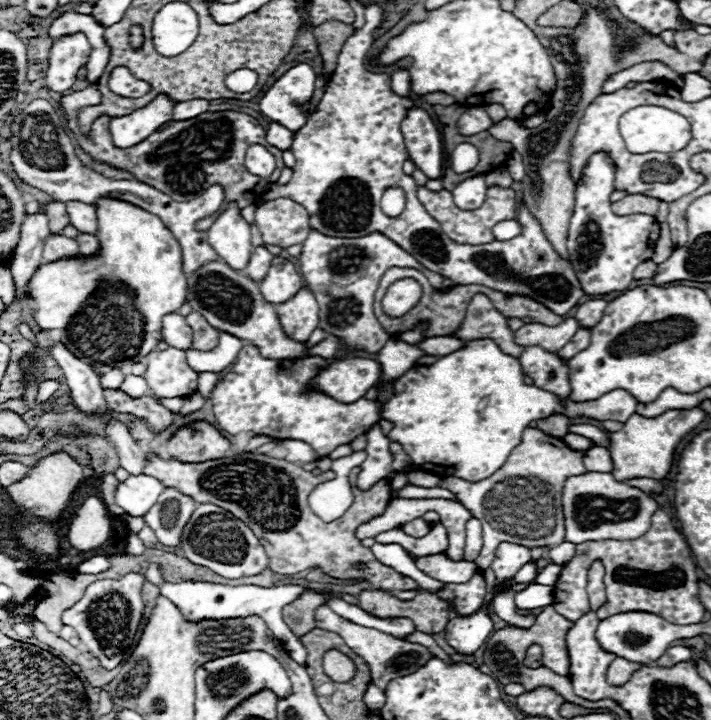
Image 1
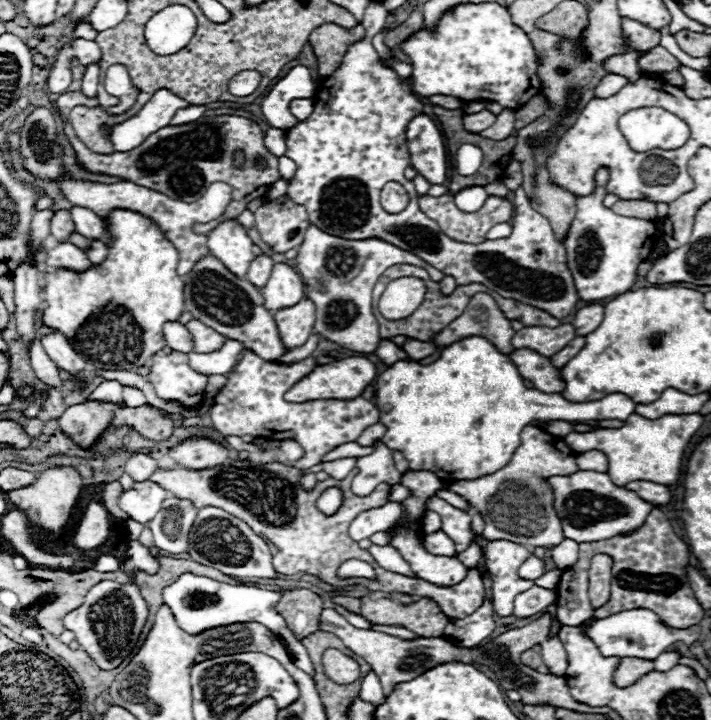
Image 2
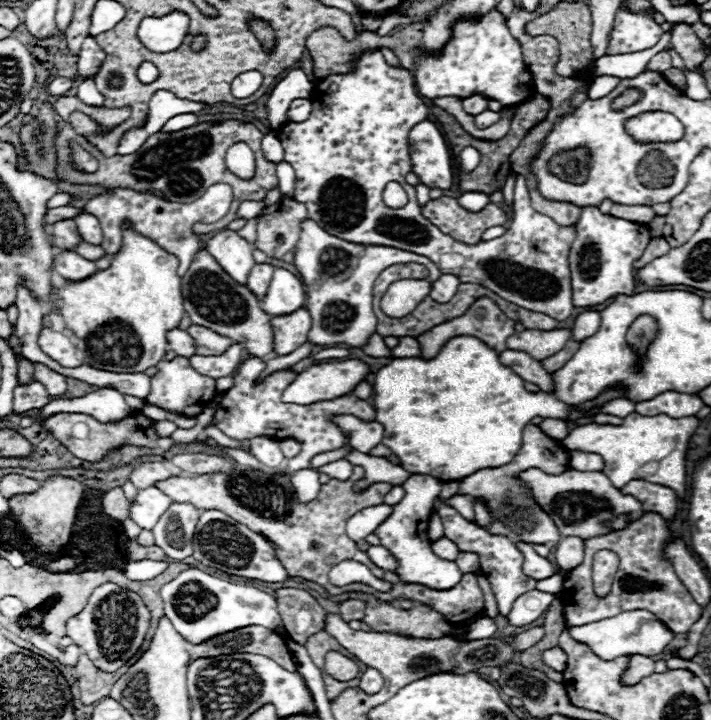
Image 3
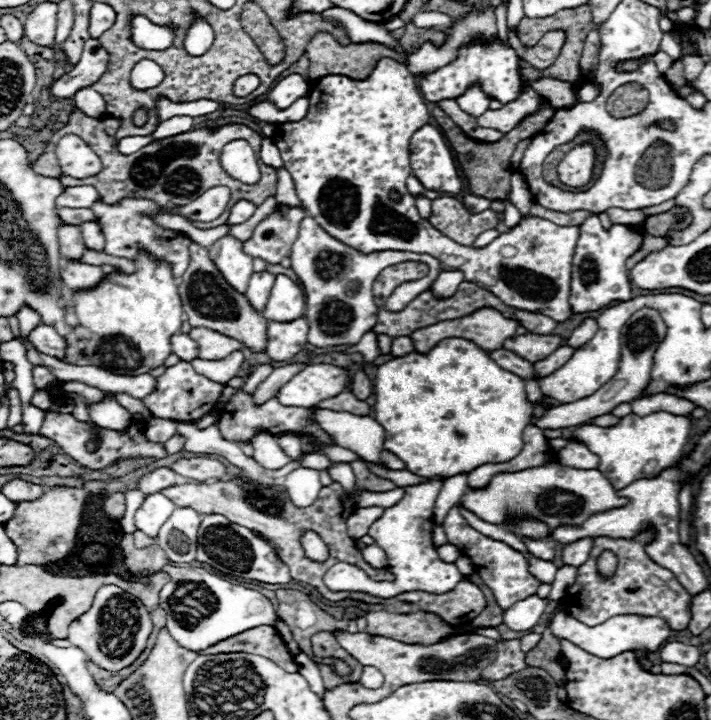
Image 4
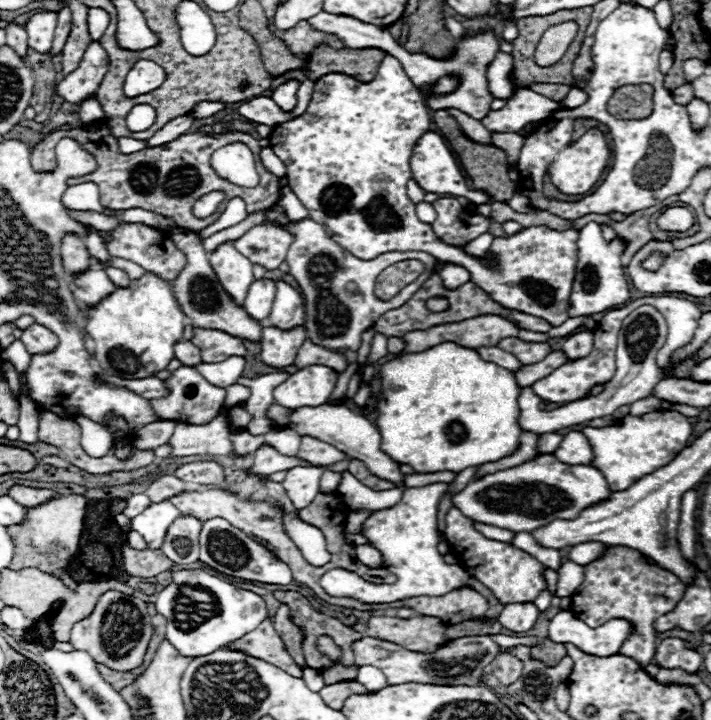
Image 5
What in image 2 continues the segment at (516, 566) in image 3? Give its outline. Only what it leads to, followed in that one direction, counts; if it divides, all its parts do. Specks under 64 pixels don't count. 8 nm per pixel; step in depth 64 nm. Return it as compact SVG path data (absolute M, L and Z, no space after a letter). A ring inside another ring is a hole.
M432 496L432 500L428 500L428 504L424 508L440 514L442 530L454 542L456 554L460 554L462 550L468 548L468 544L472 542L472 530L470 530L472 514L470 512L454 508L452 504L448 504L448 502L444 502L442 498L436 498L436 496ZM482 540L482 546L486 548L488 564L486 570L492 574L494 582L494 612L498 616L512 616L514 612L514 598L532 588L532 580L518 578L518 568L526 558L530 556L530 550L522 544L510 542L510 540L496 540L486 544Z

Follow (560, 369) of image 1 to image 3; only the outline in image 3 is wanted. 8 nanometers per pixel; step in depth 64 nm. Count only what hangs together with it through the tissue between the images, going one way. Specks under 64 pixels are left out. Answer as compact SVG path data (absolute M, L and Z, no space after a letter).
M518 350L500 352L500 360L502 360L502 364L510 366L512 370L516 370L520 374L520 378L524 378L526 382L536 384L544 392L554 392L552 374L544 370L542 360L534 360L526 352L518 352Z

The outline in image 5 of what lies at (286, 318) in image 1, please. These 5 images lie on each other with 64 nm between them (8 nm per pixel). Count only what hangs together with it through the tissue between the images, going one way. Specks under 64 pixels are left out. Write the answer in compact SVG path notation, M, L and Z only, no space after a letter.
M266 326L262 330L262 360L272 366L272 368L286 368L294 362L296 352L300 344L306 340L306 328L292 328L288 332L276 328L276 326Z

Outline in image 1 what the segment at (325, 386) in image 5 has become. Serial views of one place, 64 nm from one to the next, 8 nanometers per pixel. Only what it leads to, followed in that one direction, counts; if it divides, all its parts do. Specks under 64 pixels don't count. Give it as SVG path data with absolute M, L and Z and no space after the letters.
M346 358L324 368L314 380L314 386L338 402L352 404L376 386L380 374L382 366L376 360Z

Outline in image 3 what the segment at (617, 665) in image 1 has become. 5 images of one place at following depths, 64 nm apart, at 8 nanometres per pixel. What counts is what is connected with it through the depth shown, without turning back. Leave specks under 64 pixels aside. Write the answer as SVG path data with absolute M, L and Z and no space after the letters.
M632 656L628 670L622 674L622 684L636 684L640 678L654 672L654 660L648 656Z

